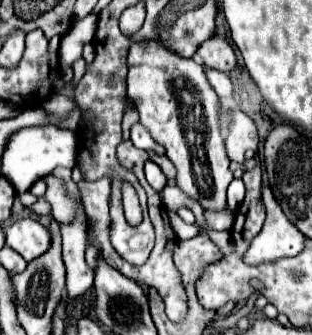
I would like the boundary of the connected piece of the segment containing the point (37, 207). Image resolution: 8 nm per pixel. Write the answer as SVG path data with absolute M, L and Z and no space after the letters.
M39 197L39 199L29 207L29 211L35 213L35 215L39 215L39 217L49 217L49 215L51 215L51 207L49 203L45 201L45 197Z

